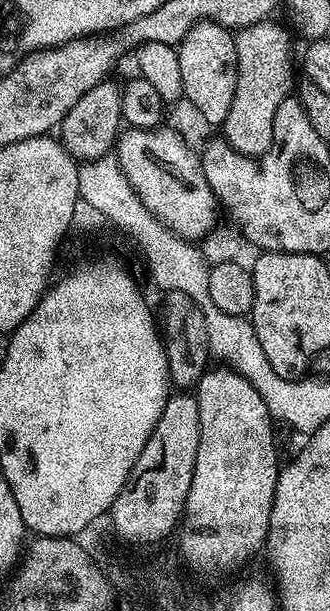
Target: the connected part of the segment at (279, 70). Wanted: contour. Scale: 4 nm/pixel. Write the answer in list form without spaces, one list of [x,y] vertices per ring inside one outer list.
[[[271,19],[261,20],[259,24],[235,33],[238,54],[236,90],[230,114],[222,125],[223,139],[235,152],[251,158],[263,158],[271,151],[278,106],[289,99],[294,88],[292,48],[288,45],[288,36],[282,25],[272,23]]]

